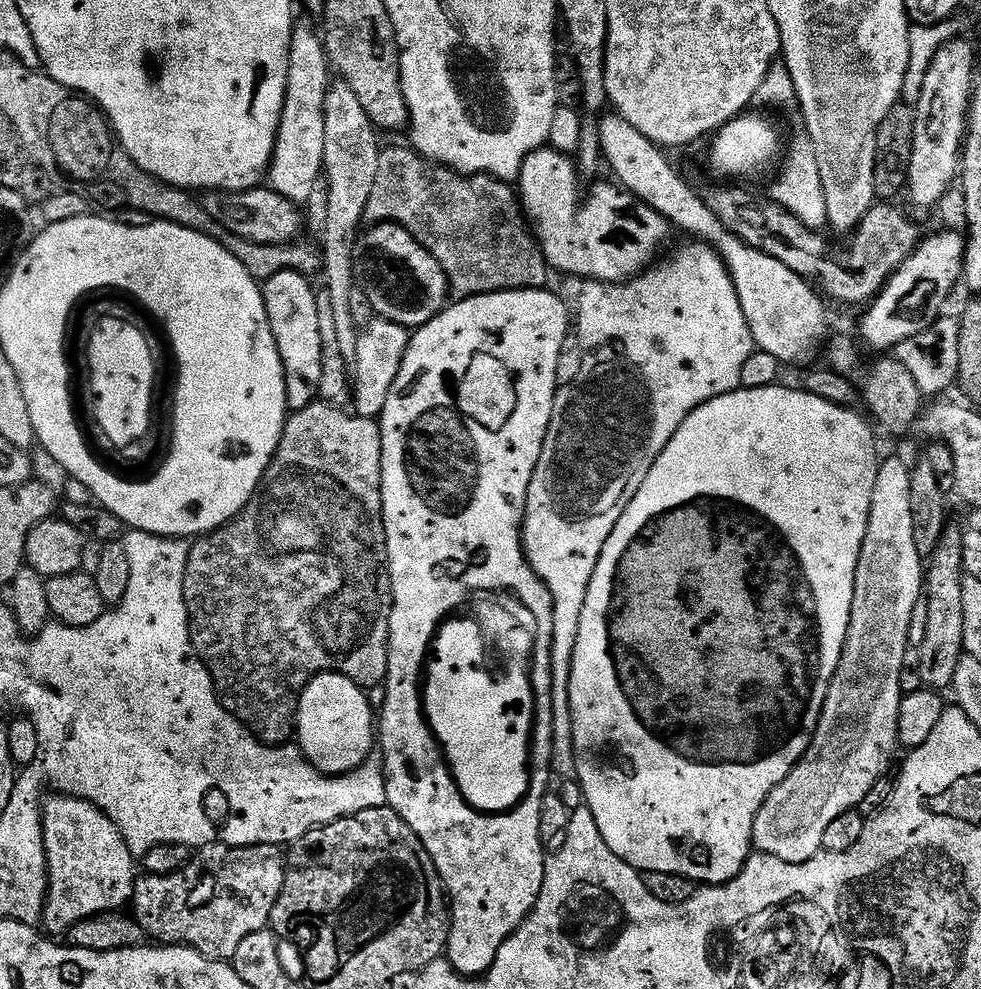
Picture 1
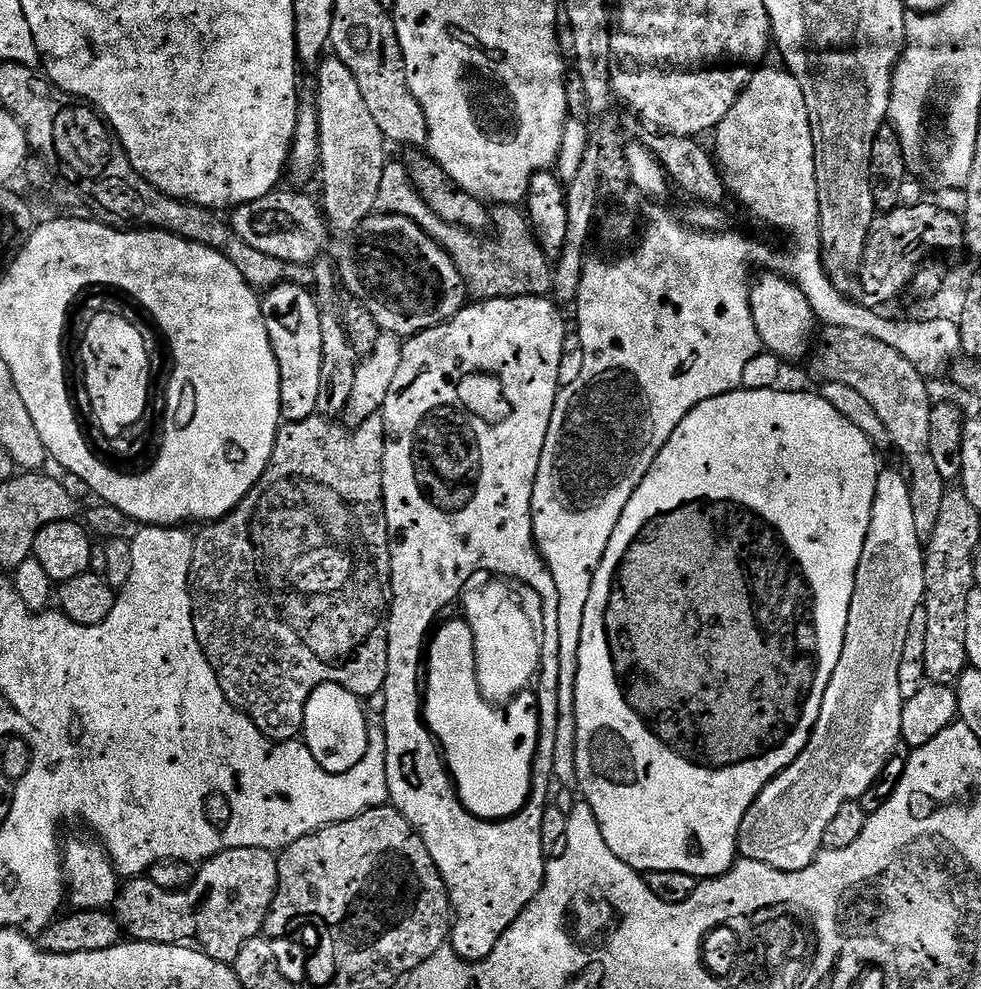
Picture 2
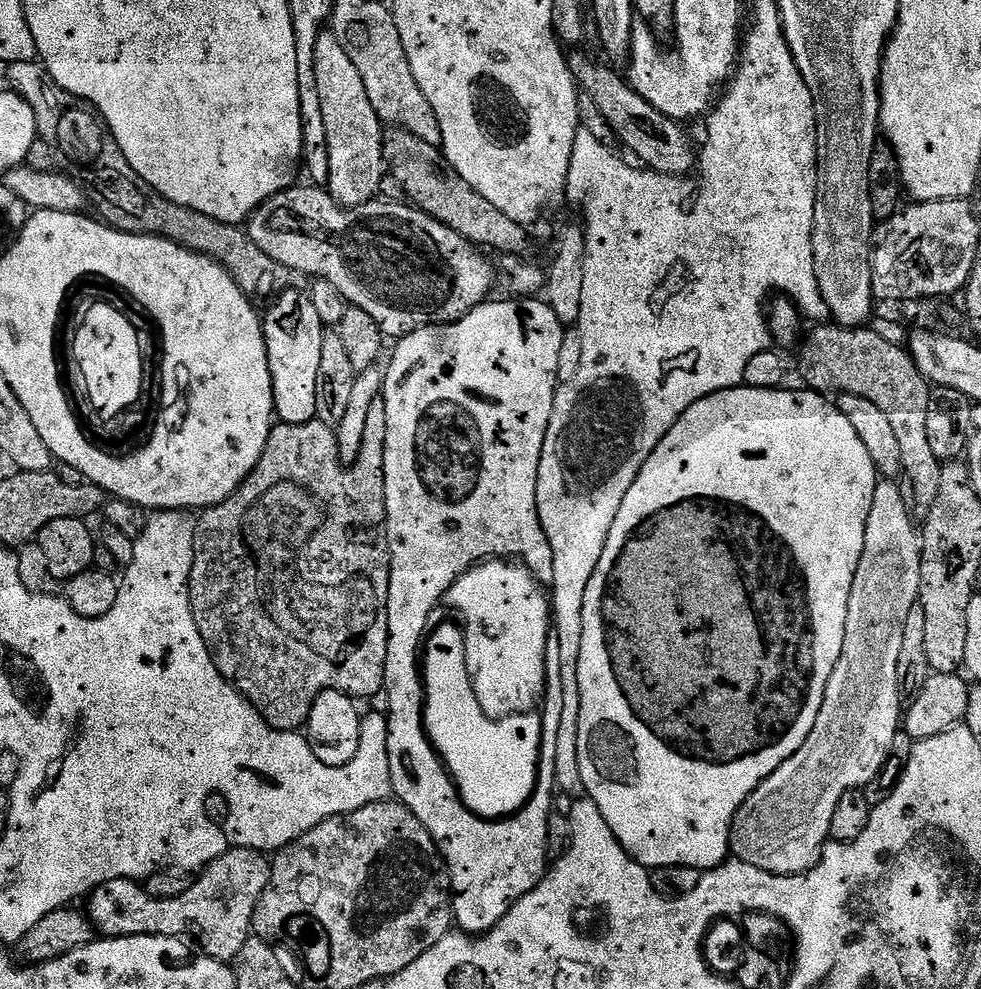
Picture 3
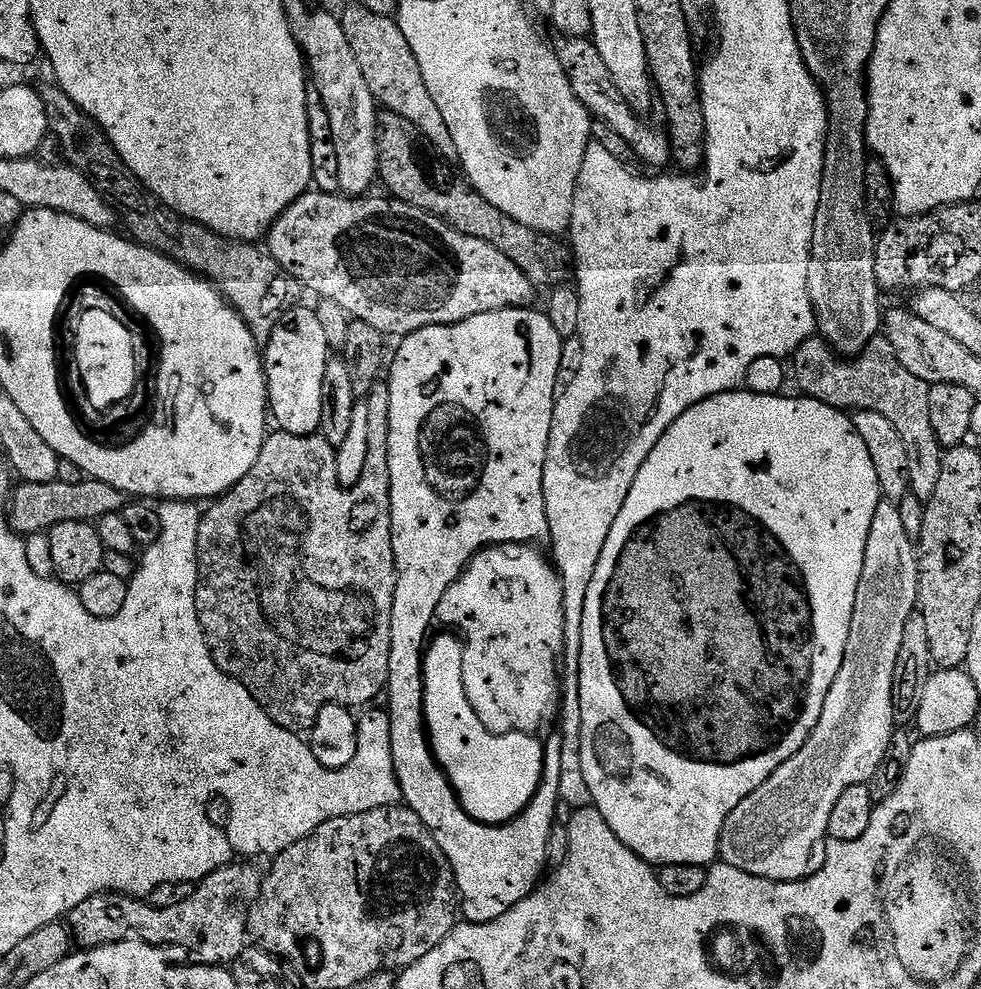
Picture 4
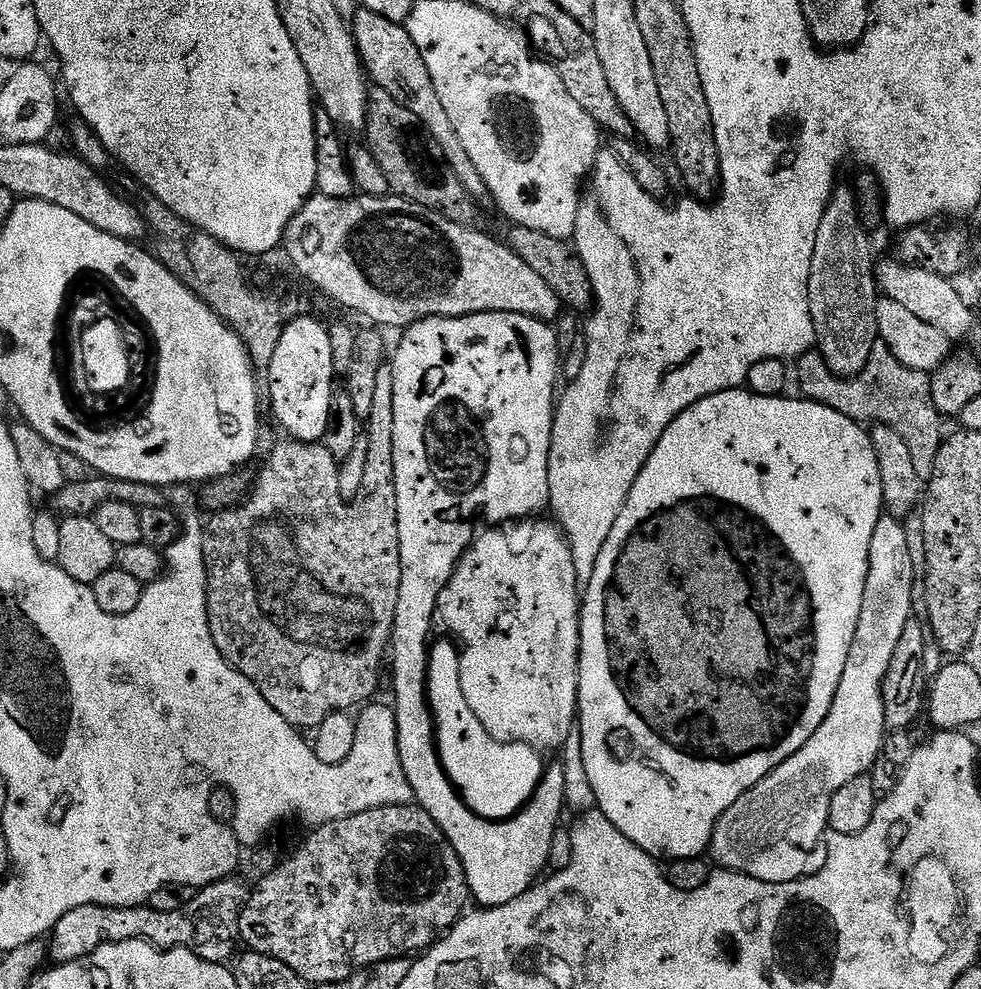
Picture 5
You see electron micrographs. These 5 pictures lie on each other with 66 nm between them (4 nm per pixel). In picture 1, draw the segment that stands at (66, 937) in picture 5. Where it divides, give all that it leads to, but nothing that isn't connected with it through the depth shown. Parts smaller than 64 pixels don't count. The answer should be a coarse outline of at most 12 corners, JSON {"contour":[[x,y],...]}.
{"contour":[[209,844],[144,874],[145,937],[230,962],[269,927],[286,856]]}

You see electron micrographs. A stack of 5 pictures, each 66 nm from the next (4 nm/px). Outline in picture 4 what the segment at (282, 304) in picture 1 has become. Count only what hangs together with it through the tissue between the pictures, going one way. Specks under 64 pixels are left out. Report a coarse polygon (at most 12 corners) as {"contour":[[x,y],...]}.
{"contour":[[296,308],[262,352],[279,431],[326,419],[326,330]]}

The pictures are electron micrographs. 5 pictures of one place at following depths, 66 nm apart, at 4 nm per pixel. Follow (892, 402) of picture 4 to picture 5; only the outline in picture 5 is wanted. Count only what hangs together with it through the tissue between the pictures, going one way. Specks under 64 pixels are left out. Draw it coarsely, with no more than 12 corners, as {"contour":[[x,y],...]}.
{"contour":[[883,342],[851,378],[820,351],[795,361],[803,399],[885,424],[931,481],[942,417],[929,373]]}

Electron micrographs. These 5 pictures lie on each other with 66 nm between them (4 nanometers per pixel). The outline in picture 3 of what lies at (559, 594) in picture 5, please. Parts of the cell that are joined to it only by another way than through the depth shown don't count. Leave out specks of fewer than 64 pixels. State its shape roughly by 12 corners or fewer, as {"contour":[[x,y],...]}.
{"contour":[[493,558],[457,581],[488,713],[544,690],[550,596]]}

